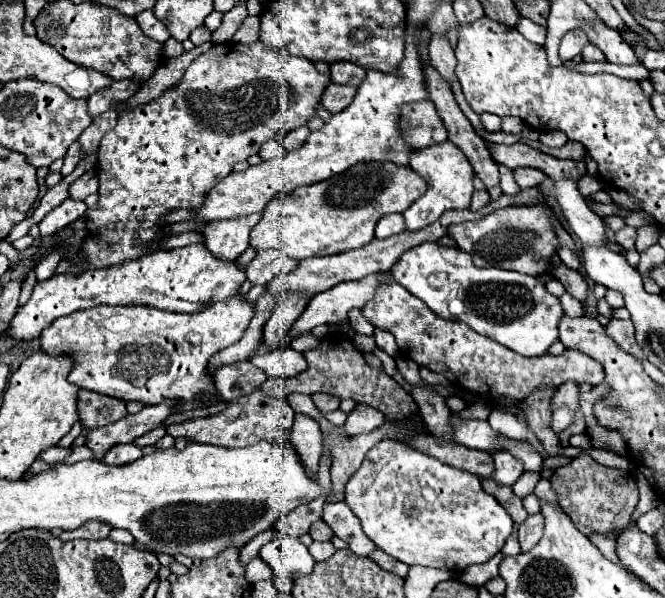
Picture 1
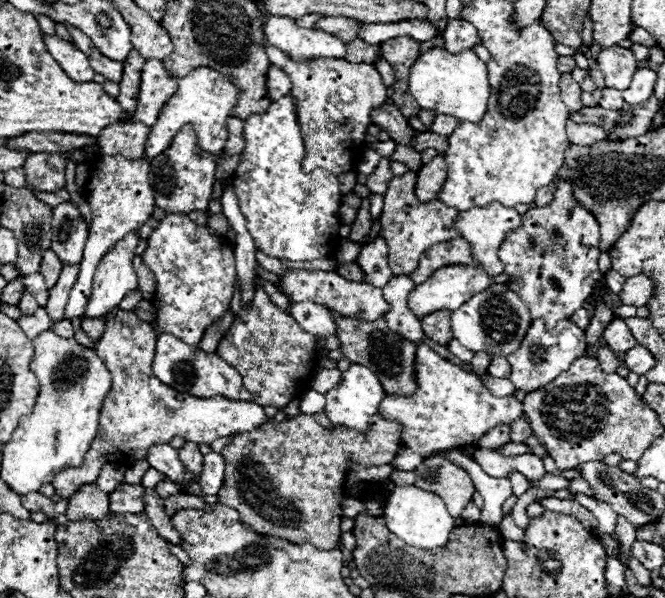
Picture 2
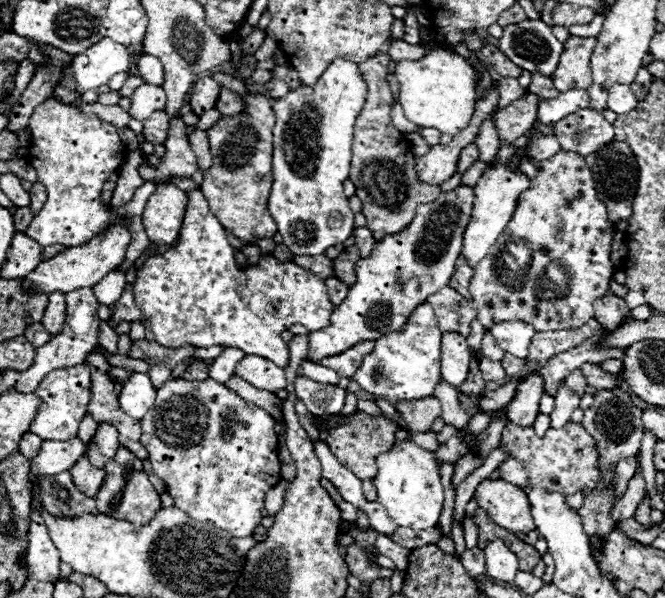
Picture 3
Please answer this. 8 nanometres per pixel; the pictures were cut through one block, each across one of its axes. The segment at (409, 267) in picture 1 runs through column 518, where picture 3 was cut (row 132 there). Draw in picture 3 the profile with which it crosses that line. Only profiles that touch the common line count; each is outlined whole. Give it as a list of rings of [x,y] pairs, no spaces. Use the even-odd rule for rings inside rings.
[[[336,58],[320,80],[314,86],[300,86],[290,90],[280,102],[274,102],[274,152],[272,152],[272,172],[274,172],[274,186],[268,198],[268,210],[278,226],[284,244],[290,252],[316,256],[324,254],[326,248],[342,244],[354,230],[354,212],[348,206],[348,198],[344,196],[342,184],[350,172],[350,158],[352,158],[352,138],[354,138],[354,122],[366,102],[368,86],[358,70],[356,62]]]

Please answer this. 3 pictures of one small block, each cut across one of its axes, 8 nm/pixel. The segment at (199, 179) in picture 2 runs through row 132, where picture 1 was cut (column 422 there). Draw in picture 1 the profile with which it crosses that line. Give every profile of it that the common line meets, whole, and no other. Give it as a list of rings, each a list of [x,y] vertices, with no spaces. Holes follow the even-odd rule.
[[[390,160],[356,164],[348,172],[342,172],[340,176],[332,176],[320,184],[296,188],[288,196],[272,198],[262,212],[262,220],[252,230],[250,246],[254,246],[256,250],[276,248],[294,260],[304,260],[312,256],[330,256],[330,254],[362,248],[374,238],[374,226],[384,214],[404,212],[414,200],[418,200],[424,194],[424,188],[426,188],[424,178],[416,176],[416,172],[412,172],[410,166],[398,166],[392,164]]]

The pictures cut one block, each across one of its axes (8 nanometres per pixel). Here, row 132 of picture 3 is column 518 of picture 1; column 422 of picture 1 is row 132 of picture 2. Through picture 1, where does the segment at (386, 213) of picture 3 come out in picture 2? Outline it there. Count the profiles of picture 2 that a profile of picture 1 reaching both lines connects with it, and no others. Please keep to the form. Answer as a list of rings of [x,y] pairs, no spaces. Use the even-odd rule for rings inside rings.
[[[266,46],[266,54],[270,58],[270,62],[278,68],[284,68],[284,72],[290,76],[292,80],[292,92],[298,100],[298,122],[302,126],[302,134],[304,134],[304,146],[306,146],[306,158],[302,162],[304,170],[314,170],[314,168],[324,168],[336,176],[350,172],[354,168],[356,162],[356,150],[360,150],[358,146],[364,144],[366,140],[366,130],[372,124],[370,112],[376,106],[382,106],[388,96],[386,96],[386,86],[382,82],[382,76],[378,74],[378,70],[374,66],[368,64],[350,64],[346,60],[340,58],[320,58],[320,60],[312,60],[312,62],[292,62],[288,56],[284,56],[280,50],[276,50],[274,46]]]

